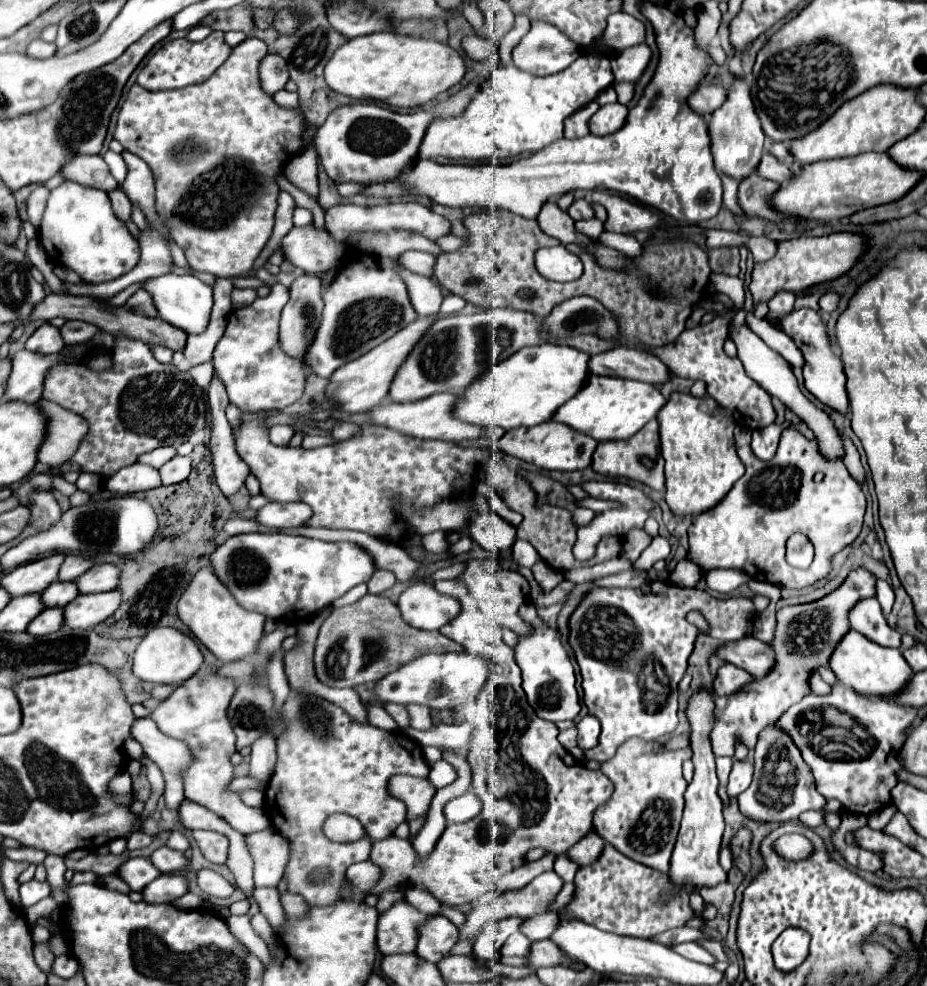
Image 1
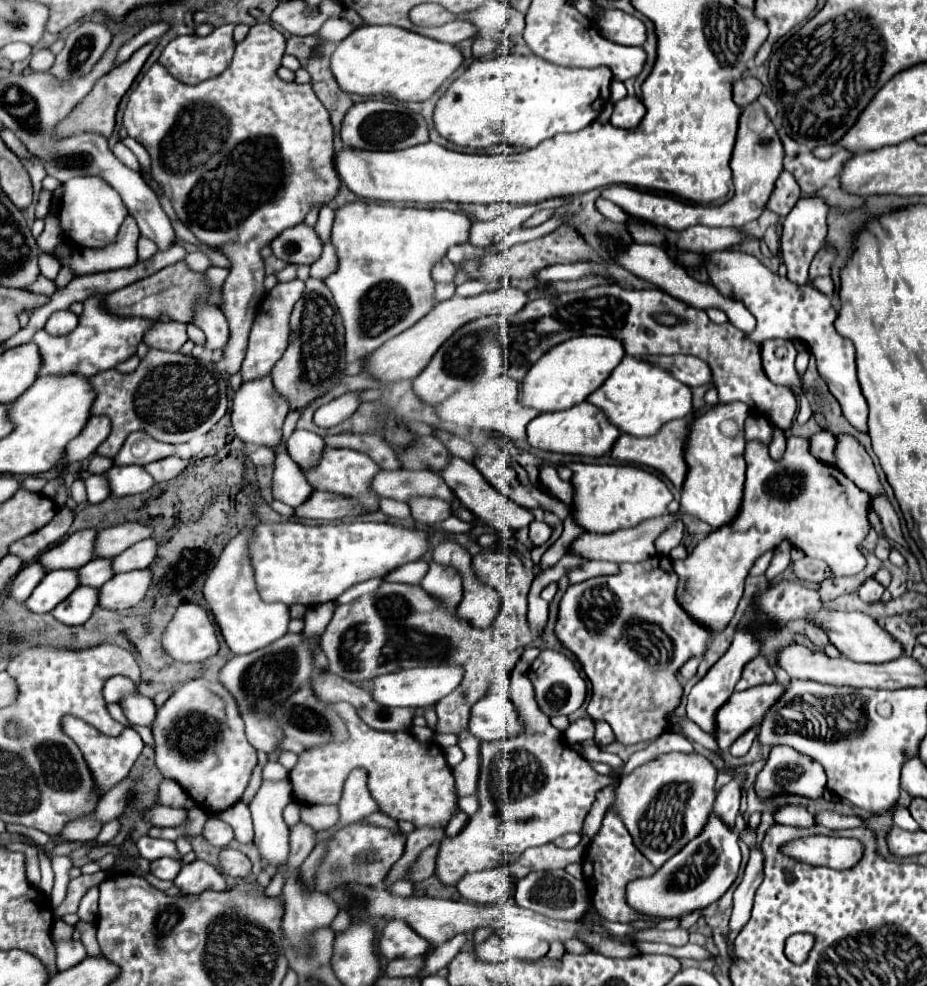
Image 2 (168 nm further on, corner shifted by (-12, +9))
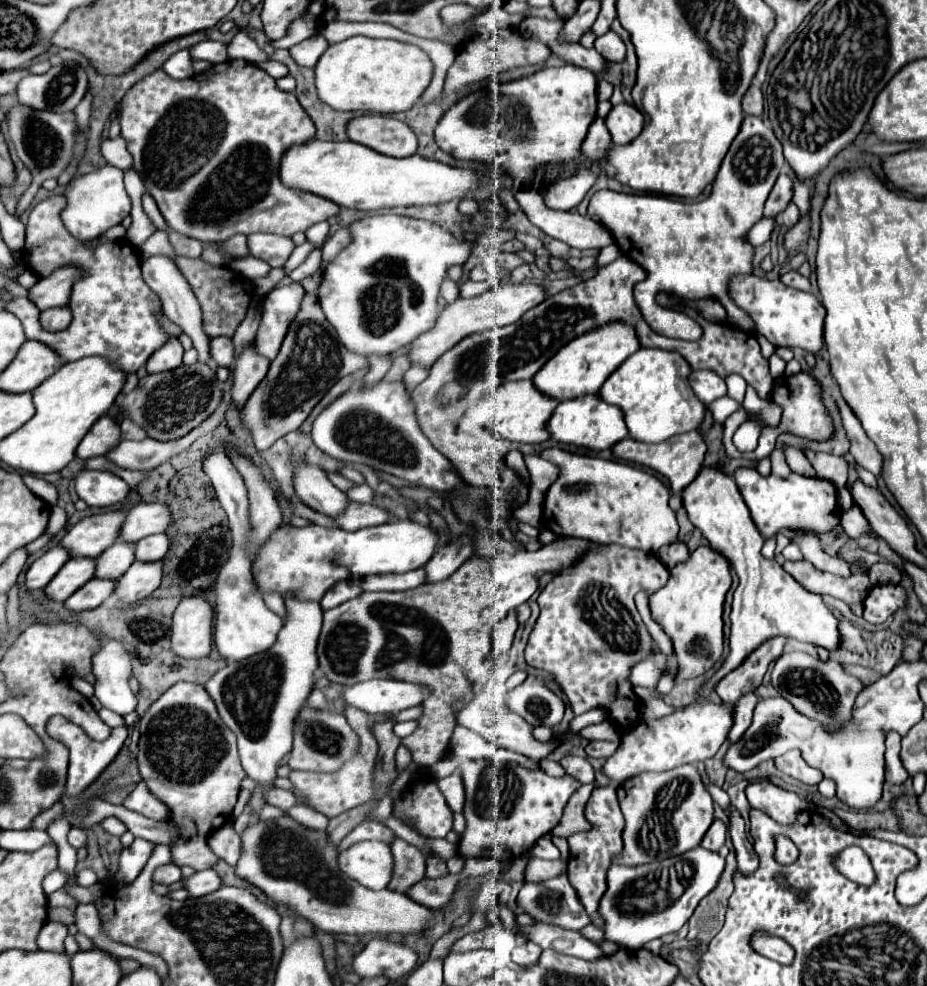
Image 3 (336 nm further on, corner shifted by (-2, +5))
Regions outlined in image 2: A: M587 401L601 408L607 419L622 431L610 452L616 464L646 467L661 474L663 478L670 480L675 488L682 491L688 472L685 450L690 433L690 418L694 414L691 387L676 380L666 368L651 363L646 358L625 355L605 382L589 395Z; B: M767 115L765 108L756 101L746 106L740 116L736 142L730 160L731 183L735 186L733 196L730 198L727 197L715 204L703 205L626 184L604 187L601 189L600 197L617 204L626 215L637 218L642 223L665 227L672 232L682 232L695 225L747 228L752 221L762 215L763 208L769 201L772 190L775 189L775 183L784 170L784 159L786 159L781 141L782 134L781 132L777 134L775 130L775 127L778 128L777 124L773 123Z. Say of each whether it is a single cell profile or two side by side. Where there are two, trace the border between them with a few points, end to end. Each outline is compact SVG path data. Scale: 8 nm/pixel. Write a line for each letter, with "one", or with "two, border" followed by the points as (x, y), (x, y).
A: two, border (689, 418), (685, 416), (667, 421), (656, 433), (650, 436), (622, 433)
B: one

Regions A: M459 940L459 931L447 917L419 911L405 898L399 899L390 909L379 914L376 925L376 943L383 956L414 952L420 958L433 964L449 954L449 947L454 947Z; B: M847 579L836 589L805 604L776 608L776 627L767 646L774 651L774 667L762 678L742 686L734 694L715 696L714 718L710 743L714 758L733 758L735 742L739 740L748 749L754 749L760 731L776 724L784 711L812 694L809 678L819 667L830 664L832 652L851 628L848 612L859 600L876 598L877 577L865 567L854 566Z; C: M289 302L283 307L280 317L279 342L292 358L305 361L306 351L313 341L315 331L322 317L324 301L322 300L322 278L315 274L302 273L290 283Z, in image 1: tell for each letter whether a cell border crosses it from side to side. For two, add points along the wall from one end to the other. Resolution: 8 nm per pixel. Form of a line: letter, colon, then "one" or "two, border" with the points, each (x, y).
A: two, border (434, 916), (429, 918), (419, 928), (414, 952)
B: one
C: one

